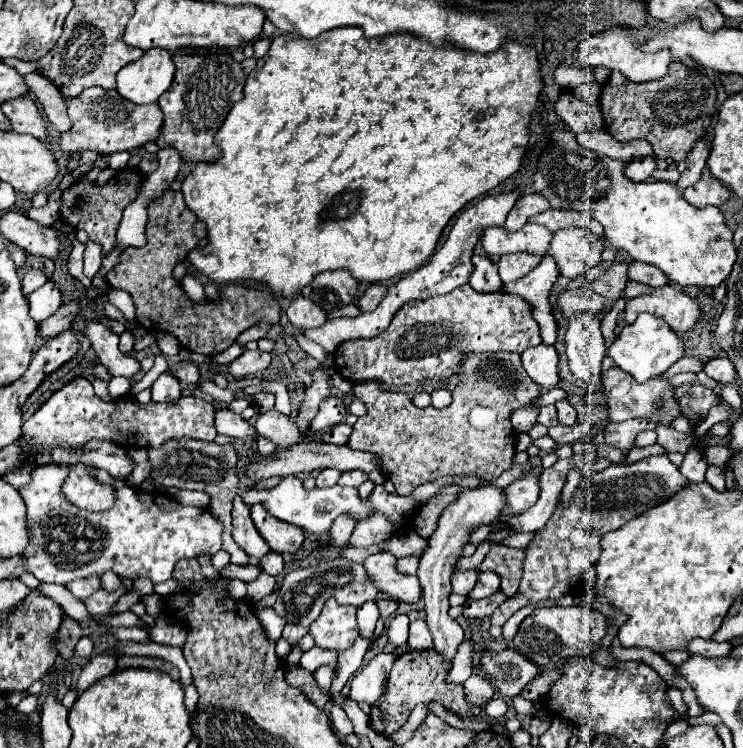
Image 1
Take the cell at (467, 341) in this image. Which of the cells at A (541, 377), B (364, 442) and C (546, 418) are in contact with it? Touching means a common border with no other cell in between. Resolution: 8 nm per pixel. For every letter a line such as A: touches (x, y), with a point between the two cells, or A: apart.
A: touches (530, 347)
B: touches (486, 351)
C: apart

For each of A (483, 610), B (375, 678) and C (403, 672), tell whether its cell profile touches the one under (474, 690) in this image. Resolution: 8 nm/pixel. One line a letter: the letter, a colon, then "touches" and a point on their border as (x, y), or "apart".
A: apart
B: apart
C: touches (468, 700)

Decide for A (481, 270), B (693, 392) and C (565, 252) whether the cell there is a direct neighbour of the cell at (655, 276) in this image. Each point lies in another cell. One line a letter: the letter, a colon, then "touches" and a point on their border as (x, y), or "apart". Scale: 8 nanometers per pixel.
A: apart
B: apart
C: apart

